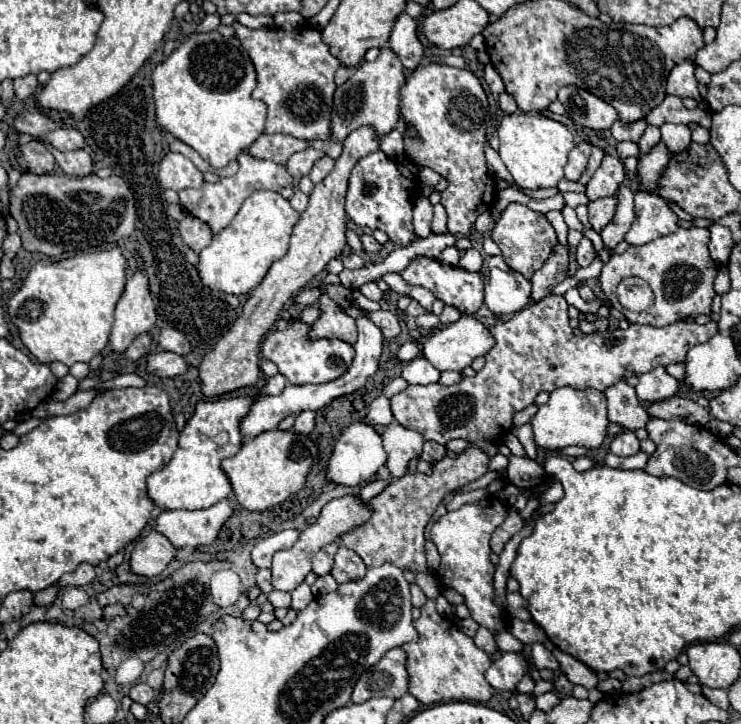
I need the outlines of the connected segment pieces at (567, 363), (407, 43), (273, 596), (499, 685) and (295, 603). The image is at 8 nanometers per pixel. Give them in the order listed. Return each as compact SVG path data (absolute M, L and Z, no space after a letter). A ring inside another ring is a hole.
M546 295L534 305L526 305L508 321L490 327L496 345L484 355L486 365L474 377L462 377L456 385L408 385L390 399L394 419L408 429L418 431L426 441L446 445L452 439L466 439L472 447L482 447L486 455L498 453L498 441L512 429L514 413L534 403L540 391L552 393L558 387L606 391L618 383L632 367L640 375L660 365L682 363L690 347L706 343L718 331L716 323L698 325L694 321L676 321L668 327L630 325L626 331L614 329L604 335L576 337L568 325L566 299Z
M400 13L392 27L392 35L388 39L388 47L400 57L400 63L408 71L418 67L424 53L422 43L418 41L418 35L416 35L416 27L418 27L416 19L412 19L406 13Z
M272 591L266 595L268 601L274 605L274 609L280 609L280 607L290 607L290 593L284 593L284 591Z
M502 653L502 659L494 661L486 671L486 681L498 691L514 691L526 669L528 663L522 653Z
M301 583L300 587L296 589L296 593L292 593L292 609L302 611L312 599L314 599L314 595L312 595L310 587L306 583Z

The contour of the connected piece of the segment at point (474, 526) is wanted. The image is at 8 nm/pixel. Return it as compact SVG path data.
M490 497L490 501L486 499L480 503L466 503L458 511L448 511L430 529L430 537L442 557L442 563L438 567L438 577L441 583L446 588L456 589L466 599L470 617L478 625L490 629L492 633L504 631L506 623L504 623L500 609L492 603L494 565L490 561L492 551L490 551L488 541L490 541L492 531L506 519L506 515L508 515L508 507L500 499Z

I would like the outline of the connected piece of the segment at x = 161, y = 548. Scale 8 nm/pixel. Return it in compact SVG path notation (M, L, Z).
M150 531L136 543L130 557L130 569L134 575L156 577L174 559L174 553L176 549L166 537L162 537L158 531Z

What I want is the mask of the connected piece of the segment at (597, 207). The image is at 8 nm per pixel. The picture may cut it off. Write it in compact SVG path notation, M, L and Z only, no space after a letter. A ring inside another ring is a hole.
M604 197L604 199L596 199L588 203L588 221L592 225L592 229L596 233L602 231L602 227L606 227L616 211L616 197Z

